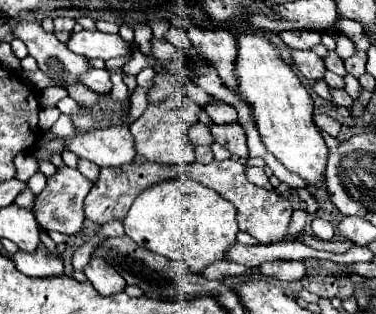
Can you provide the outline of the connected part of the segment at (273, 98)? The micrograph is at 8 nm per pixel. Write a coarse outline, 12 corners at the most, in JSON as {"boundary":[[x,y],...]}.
{"boundary":[[261,33],[237,39],[237,91],[267,151],[305,181],[329,149],[313,99]]}

